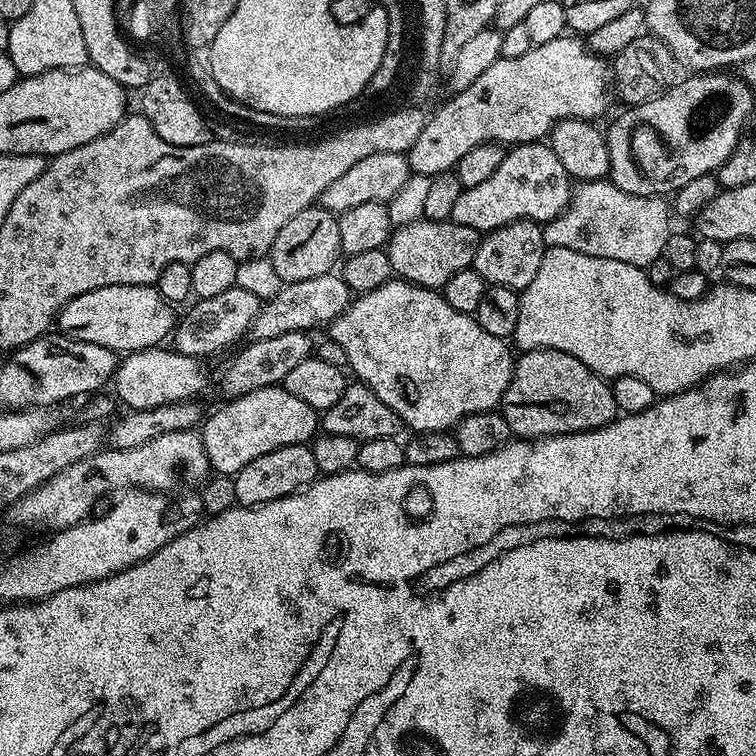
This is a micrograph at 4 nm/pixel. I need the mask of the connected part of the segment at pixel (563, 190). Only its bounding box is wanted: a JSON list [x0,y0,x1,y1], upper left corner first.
[451,142,573,234]

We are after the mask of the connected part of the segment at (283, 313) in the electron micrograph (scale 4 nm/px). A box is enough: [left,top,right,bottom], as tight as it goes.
[251,271,354,339]

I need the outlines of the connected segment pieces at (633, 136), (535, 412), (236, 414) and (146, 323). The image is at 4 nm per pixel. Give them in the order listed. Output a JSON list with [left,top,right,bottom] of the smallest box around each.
[[606,70,753,197],[498,348,618,437],[199,386,318,477],[58,286,178,354]]

